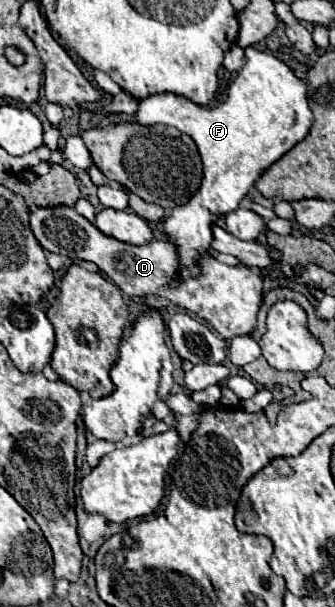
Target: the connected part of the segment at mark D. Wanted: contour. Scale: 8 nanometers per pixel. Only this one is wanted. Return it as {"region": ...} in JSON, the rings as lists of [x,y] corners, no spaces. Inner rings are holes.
{"region":[[[33,207],[31,229],[43,249],[69,257],[73,261],[83,259],[95,263],[129,297],[161,295],[171,303],[205,319],[227,341],[233,339],[235,335],[253,335],[257,327],[257,311],[263,301],[263,279],[259,269],[249,269],[245,265],[231,267],[219,263],[211,255],[201,255],[201,273],[197,277],[181,279],[179,255],[175,243],[171,243],[169,239],[151,241],[139,247],[121,243],[113,237],[103,235],[93,223],[81,217],[73,207],[45,207],[45,209]],[[245,301],[251,301],[249,307],[245,305]]]}

